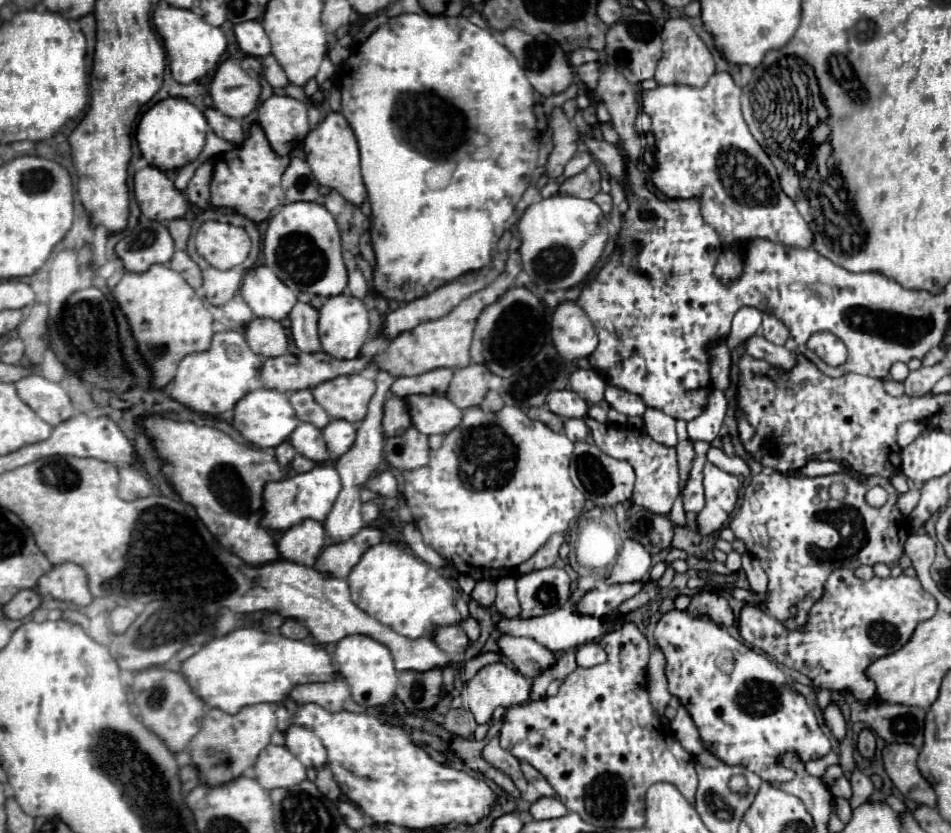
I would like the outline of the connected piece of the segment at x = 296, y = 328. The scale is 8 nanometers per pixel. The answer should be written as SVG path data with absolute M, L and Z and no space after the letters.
M296 303L296 307L290 311L292 321L292 339L300 351L316 353L320 351L320 339L318 339L318 309L310 303Z

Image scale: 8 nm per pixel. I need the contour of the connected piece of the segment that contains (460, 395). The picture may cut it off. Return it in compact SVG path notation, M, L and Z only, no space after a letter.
M468 365L464 369L456 369L452 383L446 391L446 397L452 399L460 409L480 405L488 393L490 371L486 365Z

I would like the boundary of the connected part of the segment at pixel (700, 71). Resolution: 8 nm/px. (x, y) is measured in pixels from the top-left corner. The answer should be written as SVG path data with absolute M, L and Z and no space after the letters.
M668 19L662 29L662 41L664 41L664 55L656 69L656 81L658 85L692 85L692 87L704 87L708 79L716 73L716 63L712 53L708 51L706 43L698 37L698 33L690 27L686 19Z

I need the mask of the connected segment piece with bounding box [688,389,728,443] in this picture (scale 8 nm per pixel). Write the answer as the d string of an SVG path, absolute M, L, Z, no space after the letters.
M713 389L709 395L704 411L700 417L688 423L688 435L692 441L711 443L718 437L728 408L723 391Z

